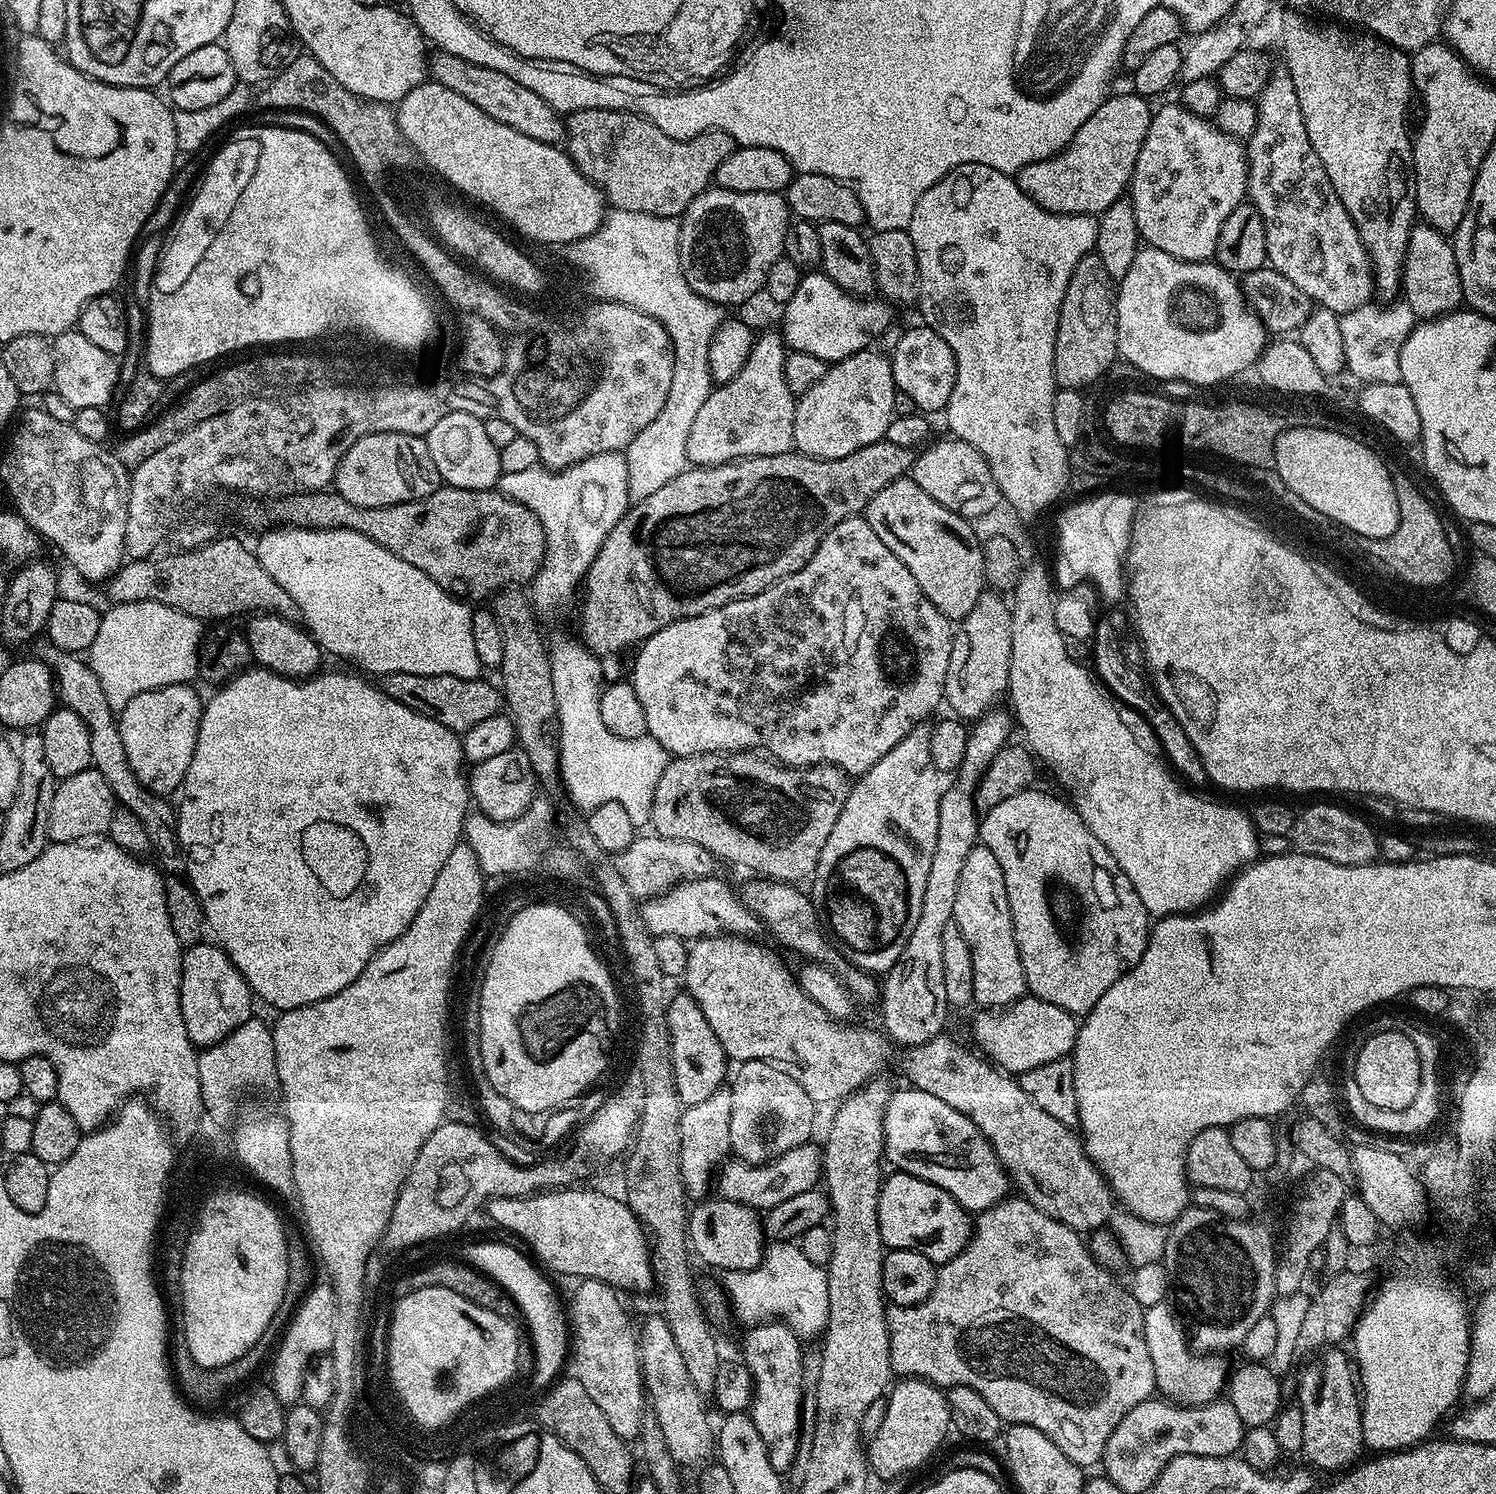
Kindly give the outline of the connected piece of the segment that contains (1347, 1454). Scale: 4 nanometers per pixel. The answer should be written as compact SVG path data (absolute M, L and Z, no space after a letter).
M1333 1346L1327 1347L1323 1351L1319 1351L1315 1353L1307 1361L1309 1363L1305 1366L1304 1369L1300 1372L1300 1389L1297 1390L1296 1396L1298 1399L1298 1407L1302 1410L1302 1446L1300 1447L1300 1452L1302 1456L1305 1456L1306 1459L1309 1460L1307 1463L1311 1465L1313 1469L1321 1468L1324 1472L1336 1472L1332 1474L1340 1474L1343 1473L1345 1470L1351 1469L1353 1465L1357 1463L1361 1459L1360 1451L1365 1451L1366 1445L1364 1443L1364 1427L1362 1426L1362 1418L1360 1417L1360 1410L1362 1407L1362 1396L1361 1393L1358 1391L1358 1380L1357 1377L1354 1375L1354 1368L1353 1365L1350 1363L1350 1356L1343 1352L1343 1347L1340 1346Z

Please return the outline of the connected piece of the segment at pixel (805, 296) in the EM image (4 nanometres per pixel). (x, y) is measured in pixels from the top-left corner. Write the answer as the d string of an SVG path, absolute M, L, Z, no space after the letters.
M812 270L801 275L798 291L794 298L783 305L785 345L793 352L814 354L825 362L845 360L865 351L868 344L883 336L894 317L887 303L880 298L861 298L843 292L823 271Z

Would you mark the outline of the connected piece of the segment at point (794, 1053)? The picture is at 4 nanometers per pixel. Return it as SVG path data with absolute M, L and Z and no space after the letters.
M706 936L688 944L688 961L682 977L683 987L688 995L698 1002L710 1030L722 1042L722 1050L729 1061L765 1060L783 1068L806 1094L810 1094L813 1104L835 1105L845 1100L851 1092L873 1079L888 1064L894 1045L883 1031L872 1028L846 1028L828 1016L814 998L810 998L801 988L799 979L774 953L755 939L747 936Z

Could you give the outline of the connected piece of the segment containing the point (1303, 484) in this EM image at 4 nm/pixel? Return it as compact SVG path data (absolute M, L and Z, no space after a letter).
M1326 426L1320 432L1291 432L1286 429L1289 437L1282 448L1282 478L1288 480L1291 488L1296 488L1299 496L1304 496L1304 501L1312 503L1319 512L1328 512L1337 520L1344 520L1346 526L1360 528L1361 534L1385 536L1392 531L1392 524L1398 523L1398 500L1394 498L1393 473L1380 461L1374 449L1348 436L1344 430L1330 438Z

